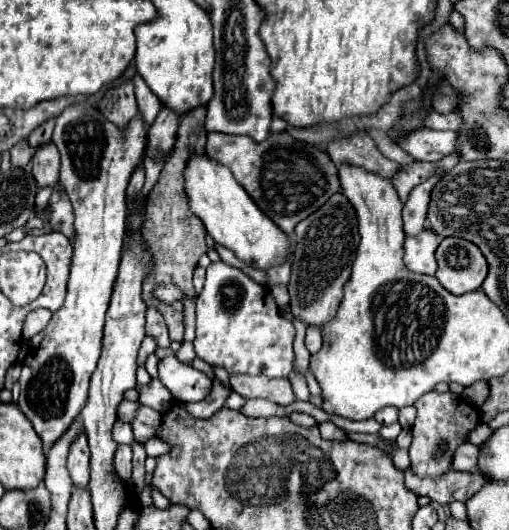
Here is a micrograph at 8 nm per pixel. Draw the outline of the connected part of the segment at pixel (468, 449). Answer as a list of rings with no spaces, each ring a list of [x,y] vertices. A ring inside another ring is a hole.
[[[465,442],[461,448],[457,448],[455,458],[453,458],[453,470],[461,472],[479,472],[479,446]]]

